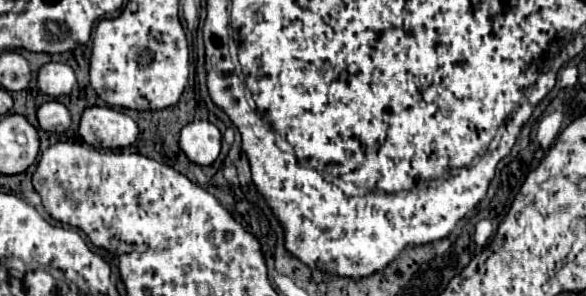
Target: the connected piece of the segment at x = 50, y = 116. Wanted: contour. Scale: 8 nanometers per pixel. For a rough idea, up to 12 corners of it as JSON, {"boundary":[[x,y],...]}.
{"boundary":[[58,101],[40,105],[36,117],[50,133],[70,127],[70,113]]}

